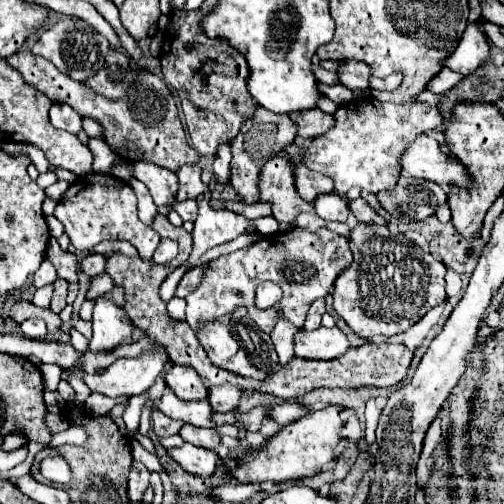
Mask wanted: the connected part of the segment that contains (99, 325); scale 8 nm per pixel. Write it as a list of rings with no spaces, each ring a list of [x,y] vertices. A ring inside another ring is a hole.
[[[104,297],[94,299],[94,313],[92,313],[92,339],[88,349],[92,353],[110,353],[124,341],[130,341],[136,325],[128,317],[126,311],[118,309],[112,301]]]

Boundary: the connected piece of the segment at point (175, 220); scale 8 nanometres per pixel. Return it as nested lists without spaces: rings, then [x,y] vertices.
[[[136,161],[134,177],[150,189],[156,207],[168,207],[169,221],[175,226],[182,226],[182,218],[174,211],[174,203],[176,203],[176,195],[178,195],[178,175],[160,165]]]

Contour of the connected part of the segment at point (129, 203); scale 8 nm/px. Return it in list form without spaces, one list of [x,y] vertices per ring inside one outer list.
[[[88,173],[82,175],[78,181],[74,181],[68,187],[68,191],[62,195],[60,203],[56,205],[54,215],[64,223],[70,243],[78,251],[90,251],[100,241],[122,239],[122,241],[130,241],[138,249],[140,257],[148,259],[152,257],[160,241],[160,235],[150,225],[140,221],[134,189],[130,189],[126,181],[120,181],[104,173]]]

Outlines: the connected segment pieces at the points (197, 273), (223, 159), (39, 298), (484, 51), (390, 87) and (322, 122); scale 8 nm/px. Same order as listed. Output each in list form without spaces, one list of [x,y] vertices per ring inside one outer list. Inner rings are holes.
[[[206,263],[206,265],[200,265],[200,267],[190,269],[190,271],[182,277],[182,281],[180,281],[178,289],[176,289],[176,295],[178,295],[178,297],[186,297],[186,295],[188,295],[195,286],[200,284],[204,277],[204,271],[208,271],[208,263]]]
[[[222,145],[220,149],[218,149],[218,155],[216,155],[216,159],[214,159],[214,165],[212,165],[212,169],[214,169],[214,177],[218,179],[218,183],[220,185],[228,185],[230,183],[230,161],[232,161],[232,155],[230,155],[230,145]]]
[[[46,285],[46,287],[40,287],[36,289],[34,293],[34,303],[38,303],[40,307],[48,307],[50,305],[50,299],[52,299],[52,285]]]
[[[482,19],[468,23],[456,51],[452,53],[452,57],[448,57],[448,67],[452,71],[470,75],[492,57],[482,23]]]
[[[392,73],[386,79],[378,79],[378,89],[380,91],[394,91],[402,83],[402,73]]]
[[[310,109],[308,113],[290,113],[290,117],[298,123],[298,135],[304,139],[320,137],[336,125],[336,117],[320,109]]]

